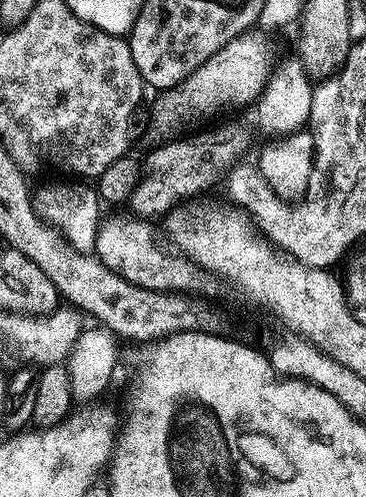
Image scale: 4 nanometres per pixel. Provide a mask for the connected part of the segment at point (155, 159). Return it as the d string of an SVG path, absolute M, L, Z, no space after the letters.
M195 133L162 142L157 146L161 147L150 153L149 165L147 161L147 168L140 182L127 200L128 210L132 214L150 221L156 220L156 215L166 216L180 201L198 196L209 189L209 175L201 171L201 139Z

